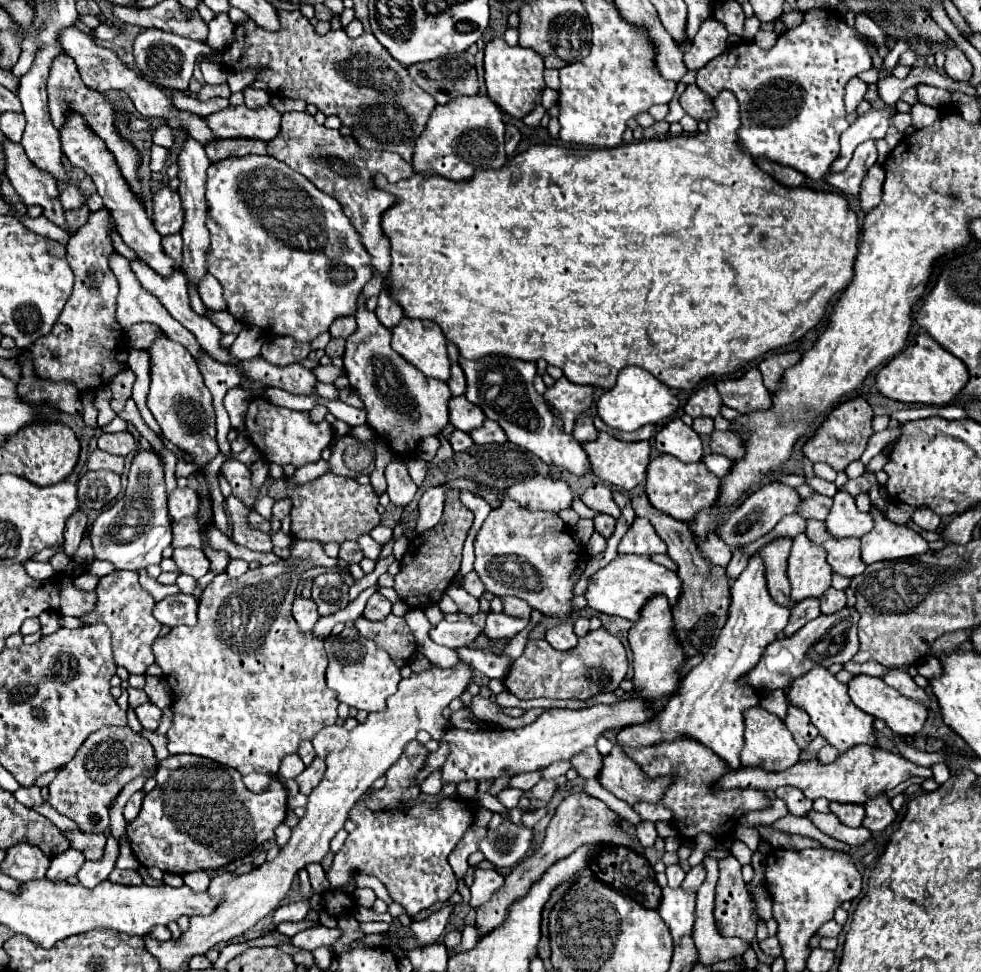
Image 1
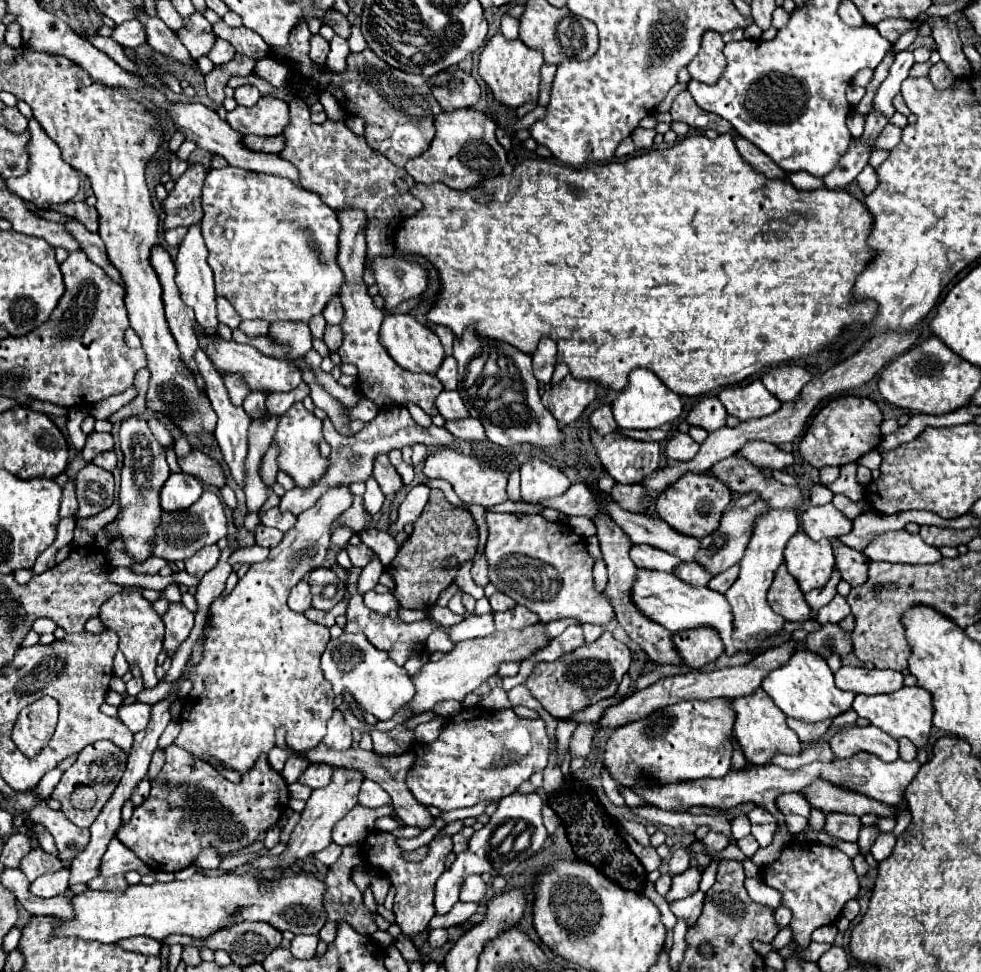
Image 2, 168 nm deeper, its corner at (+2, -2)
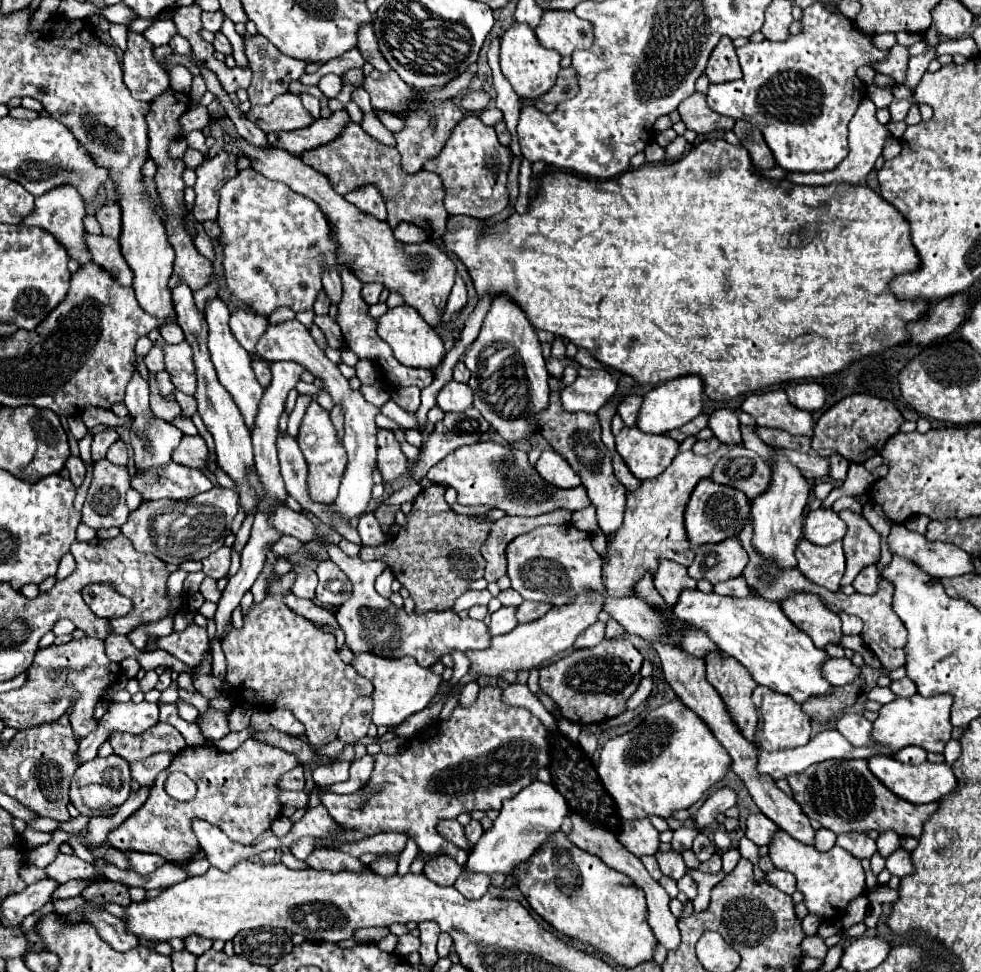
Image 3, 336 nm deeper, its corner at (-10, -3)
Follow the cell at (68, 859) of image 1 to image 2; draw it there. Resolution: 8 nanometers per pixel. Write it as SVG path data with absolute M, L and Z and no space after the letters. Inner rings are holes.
M63 868L55 874L39 876L37 880L33 880L29 884L29 892L39 898L51 898L55 894L63 894L67 890L67 874L69 874L69 870Z

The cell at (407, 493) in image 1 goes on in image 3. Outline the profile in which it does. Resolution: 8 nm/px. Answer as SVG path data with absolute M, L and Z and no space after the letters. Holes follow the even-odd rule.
M379 429L377 435L377 467L383 475L385 483L395 483L409 473L409 461L401 451L399 441L395 439L393 431Z

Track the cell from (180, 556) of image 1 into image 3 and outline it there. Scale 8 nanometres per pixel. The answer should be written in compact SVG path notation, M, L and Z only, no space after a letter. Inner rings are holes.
M221 547L219 551L211 553L207 559L203 559L203 573L211 579L221 579L229 573L229 561L231 561L231 551L229 547Z

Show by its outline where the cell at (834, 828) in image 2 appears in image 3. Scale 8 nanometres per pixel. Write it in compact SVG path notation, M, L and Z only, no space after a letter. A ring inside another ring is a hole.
M859 831L837 835L837 845L853 853L857 859L869 859L877 851L875 841L867 833L859 833Z

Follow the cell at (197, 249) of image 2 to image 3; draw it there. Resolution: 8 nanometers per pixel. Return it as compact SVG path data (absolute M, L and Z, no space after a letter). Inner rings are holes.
M221 297L207 299L205 317L207 317L207 323L209 323L209 353L211 353L211 361L215 365L217 377L223 383L223 387L231 393L233 401L237 403L239 411L243 413L245 425L251 429L253 421L255 421L255 415L257 415L259 399L263 395L263 389L259 387L259 383L257 383L257 379L253 375L249 353L243 351L239 341L231 335L231 329L229 329L229 307L227 307L227 303Z

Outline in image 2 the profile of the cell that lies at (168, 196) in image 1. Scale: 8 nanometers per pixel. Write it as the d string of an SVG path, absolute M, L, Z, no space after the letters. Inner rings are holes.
M193 164L185 174L175 182L173 192L169 192L163 202L165 210L165 230L175 226L193 226L203 218L201 210L201 188L209 174L209 168L203 164Z

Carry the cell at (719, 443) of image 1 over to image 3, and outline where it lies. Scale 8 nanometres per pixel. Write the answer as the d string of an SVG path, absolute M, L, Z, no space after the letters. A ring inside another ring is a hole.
M775 449L781 455L785 455L807 479L819 479L829 475L829 459L819 457L819 455L805 455L799 451L789 451L789 449Z

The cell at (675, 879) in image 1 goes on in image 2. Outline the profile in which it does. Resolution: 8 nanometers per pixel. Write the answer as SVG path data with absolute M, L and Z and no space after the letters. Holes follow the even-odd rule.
M679 848L673 852L671 860L669 860L669 868L671 868L671 876L681 874L683 870L687 870L691 866L691 854L685 848Z

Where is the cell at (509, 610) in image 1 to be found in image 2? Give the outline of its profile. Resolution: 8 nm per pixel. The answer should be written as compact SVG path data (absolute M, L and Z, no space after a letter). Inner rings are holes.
M495 592L495 594L489 598L489 604L491 604L491 608L493 608L495 612L499 612L499 610L511 610L511 608L515 606L515 602L513 602L507 594L503 594L503 592Z

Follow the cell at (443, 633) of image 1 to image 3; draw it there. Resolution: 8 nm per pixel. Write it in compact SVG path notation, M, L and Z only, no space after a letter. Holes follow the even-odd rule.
M501 607L499 611L491 613L491 621L487 625L489 635L505 635L517 625L515 607Z

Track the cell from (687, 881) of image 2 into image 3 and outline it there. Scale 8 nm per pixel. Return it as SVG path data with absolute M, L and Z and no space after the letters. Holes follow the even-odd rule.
M715 853L707 863L701 863L697 867L697 871L701 871L701 873L719 873L721 871L721 855Z

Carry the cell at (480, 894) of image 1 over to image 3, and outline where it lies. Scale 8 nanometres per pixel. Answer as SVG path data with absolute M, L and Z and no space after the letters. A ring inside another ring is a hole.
M461 873L461 877L455 883L455 889L461 891L461 895L465 895L467 899L481 899L491 885L491 877L489 875L467 875Z

